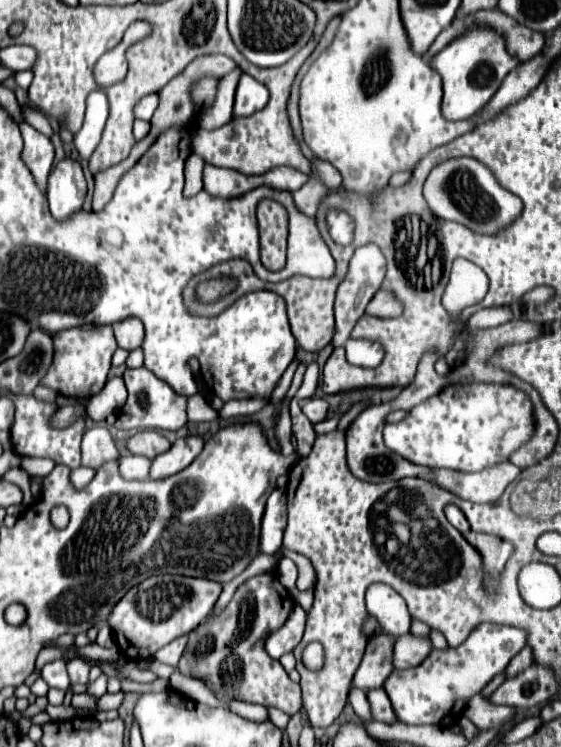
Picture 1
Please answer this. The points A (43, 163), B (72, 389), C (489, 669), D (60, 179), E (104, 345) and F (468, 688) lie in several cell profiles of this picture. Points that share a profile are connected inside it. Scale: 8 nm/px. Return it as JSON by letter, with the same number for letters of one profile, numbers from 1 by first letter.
{"A":1,"B":2,"C":3,"D":4,"E":2,"F":3}

